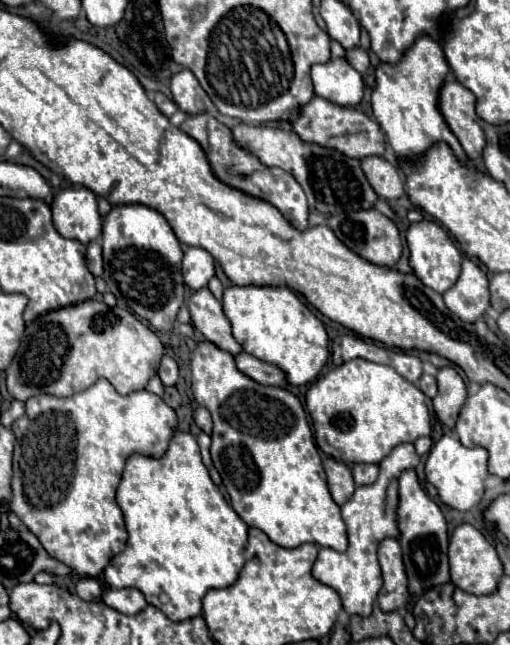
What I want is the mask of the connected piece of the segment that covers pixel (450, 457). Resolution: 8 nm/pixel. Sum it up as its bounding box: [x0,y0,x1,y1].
[425,435,489,511]

